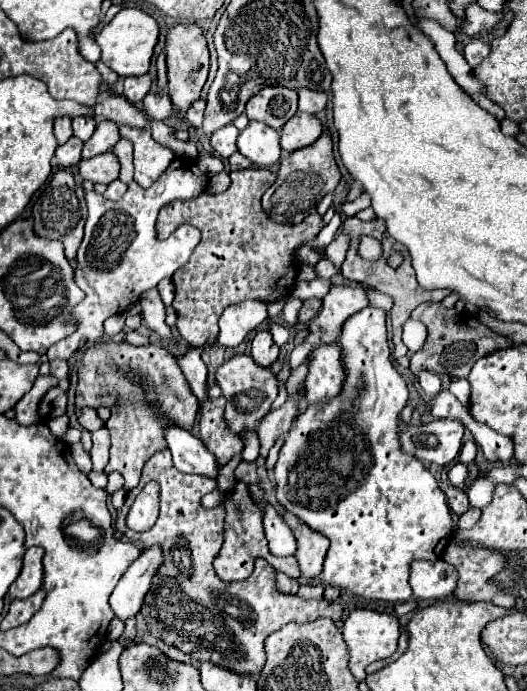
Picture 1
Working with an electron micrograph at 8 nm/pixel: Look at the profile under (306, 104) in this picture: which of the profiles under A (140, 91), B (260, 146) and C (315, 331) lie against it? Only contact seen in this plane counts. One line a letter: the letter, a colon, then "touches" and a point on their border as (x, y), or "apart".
A: apart
B: apart
C: apart

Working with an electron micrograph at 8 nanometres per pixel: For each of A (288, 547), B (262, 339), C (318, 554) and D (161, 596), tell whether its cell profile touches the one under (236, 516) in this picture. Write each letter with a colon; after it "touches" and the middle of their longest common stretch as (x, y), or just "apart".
A: touches (262, 525)
B: apart
C: touches (298, 564)
D: touches (221, 547)

